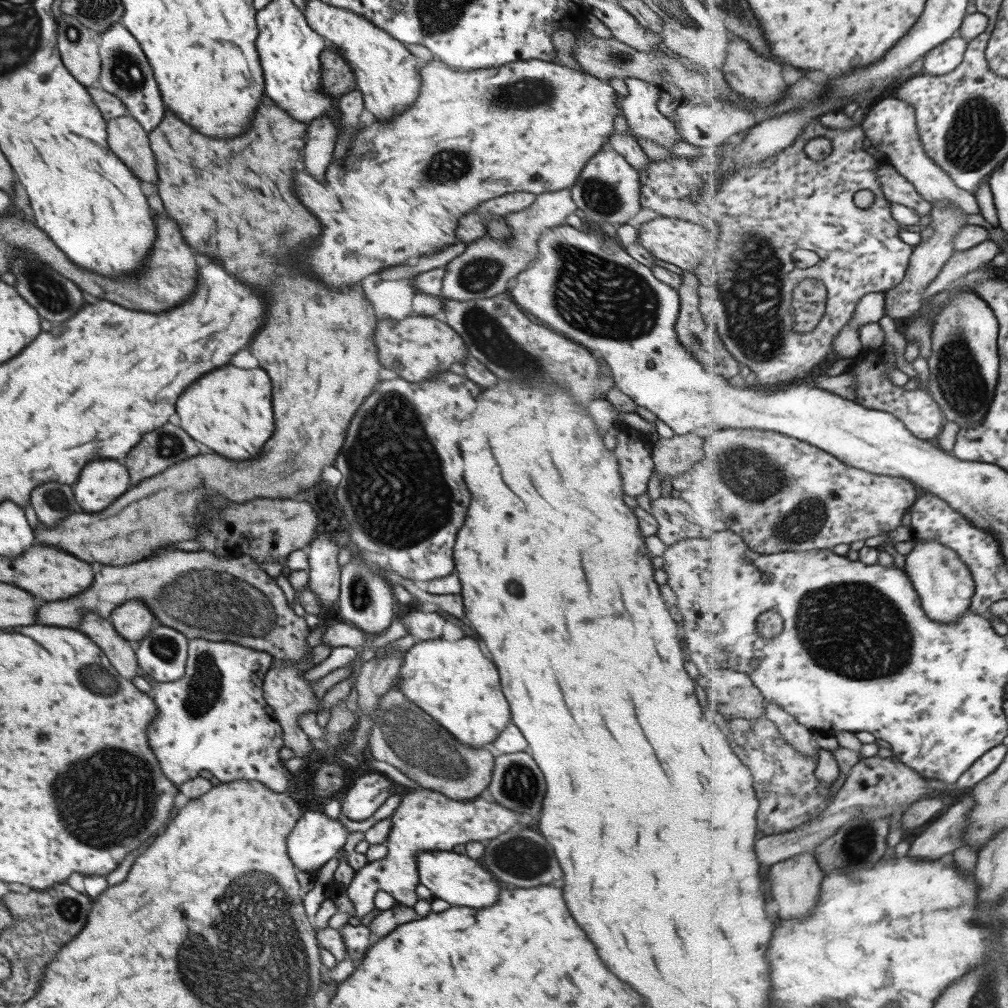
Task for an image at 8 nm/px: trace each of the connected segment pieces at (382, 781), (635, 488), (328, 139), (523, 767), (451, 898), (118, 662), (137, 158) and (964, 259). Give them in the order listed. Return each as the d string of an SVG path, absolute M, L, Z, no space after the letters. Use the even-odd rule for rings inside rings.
M370 771L343 789L340 811L349 820L365 820L393 793L393 782L384 774Z
M617 430L615 439L616 445L612 452L622 480L623 494L635 497L645 493L647 480L654 468L650 445L639 440L639 434L635 430L631 432Z
M327 115L314 118L306 125L300 165L320 185L325 180L325 170L332 160L331 153L333 146L335 146L337 134L338 130L332 118Z
M512 752L494 757L491 781L485 790L491 801L519 814L535 814L542 805L545 782L542 772L526 752Z
M419 851L415 856L418 882L432 892L434 898L441 898L451 906L481 908L497 900L501 885L489 874L477 859L453 851Z
M93 612L83 614L77 628L87 635L87 638L91 638L91 642L103 652L104 657L107 656L107 660L121 678L131 682L134 676L137 676L135 647L115 632L108 618L101 618Z
M129 115L106 121L109 150L143 182L157 182L156 163L149 145L149 134Z
M991 240L983 242L967 251L955 251L947 264L942 268L939 276L926 288L925 300L934 297L937 293L948 290L954 280L967 275L975 275L978 268L989 265L1003 248L999 242Z

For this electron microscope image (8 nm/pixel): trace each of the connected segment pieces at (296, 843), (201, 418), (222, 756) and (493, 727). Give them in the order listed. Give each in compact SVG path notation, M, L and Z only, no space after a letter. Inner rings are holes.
M304 811L294 824L290 835L286 840L289 858L294 867L301 872L311 874L319 869L328 860L335 856L339 848L342 848L348 832L338 819L328 818L323 811Z
M223 366L205 374L177 398L175 412L179 416L179 426L193 440L231 460L257 456L259 448L273 432L271 386L261 368L243 370L237 366Z
M197 637L188 639L186 665L183 677L174 682L159 683L141 676L151 686L157 715L147 727L147 740L155 758L159 760L161 772L176 786L197 777L199 770L209 772L220 783L255 780L272 791L286 791L291 784L292 774L283 765L277 752L284 746L280 724L271 708L262 697L262 681L268 673L272 659L267 652L249 649L231 641L208 641Z
M441 636L427 640L415 639L413 646L403 652L394 684L409 701L414 702L413 706L434 718L456 741L473 748L481 748L483 744L494 741L510 719L498 672L491 660L481 654L479 644L477 640L464 636L452 642L445 641Z

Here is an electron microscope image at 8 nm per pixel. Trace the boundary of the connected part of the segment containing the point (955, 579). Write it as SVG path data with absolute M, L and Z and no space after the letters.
M915 538L914 549L906 556L904 570L914 582L923 601L923 608L931 620L944 623L960 622L969 612L976 593L976 582L970 566L959 553L937 541Z

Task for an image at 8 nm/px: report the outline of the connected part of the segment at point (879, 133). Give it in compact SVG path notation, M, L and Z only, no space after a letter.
M887 97L874 101L870 105L867 118L861 122L861 128L866 131L872 146L884 153L899 174L905 176L916 187L917 192L933 206L949 204L957 210L963 210L965 214L981 215L974 192L959 188L948 172L943 171L943 168L928 155L920 139L916 110L906 100Z

